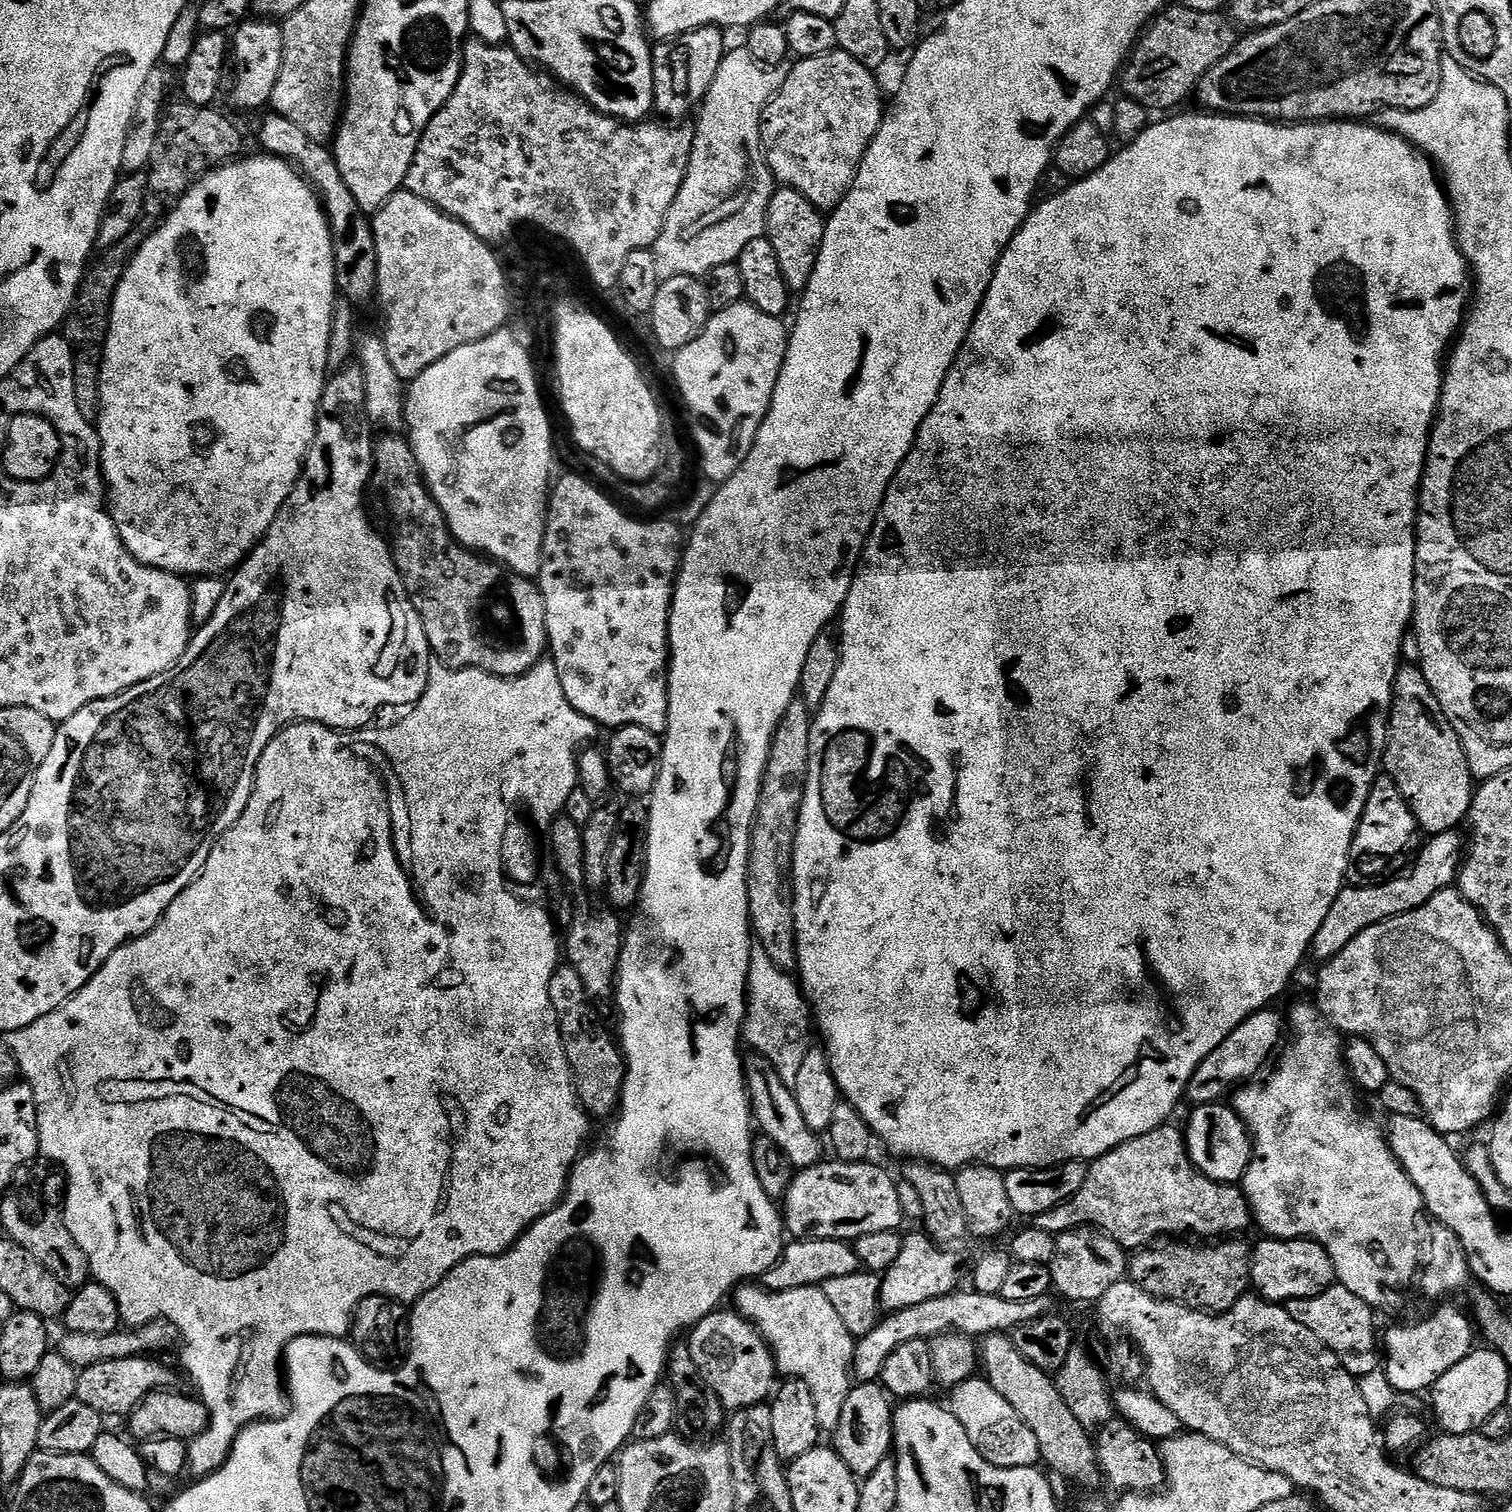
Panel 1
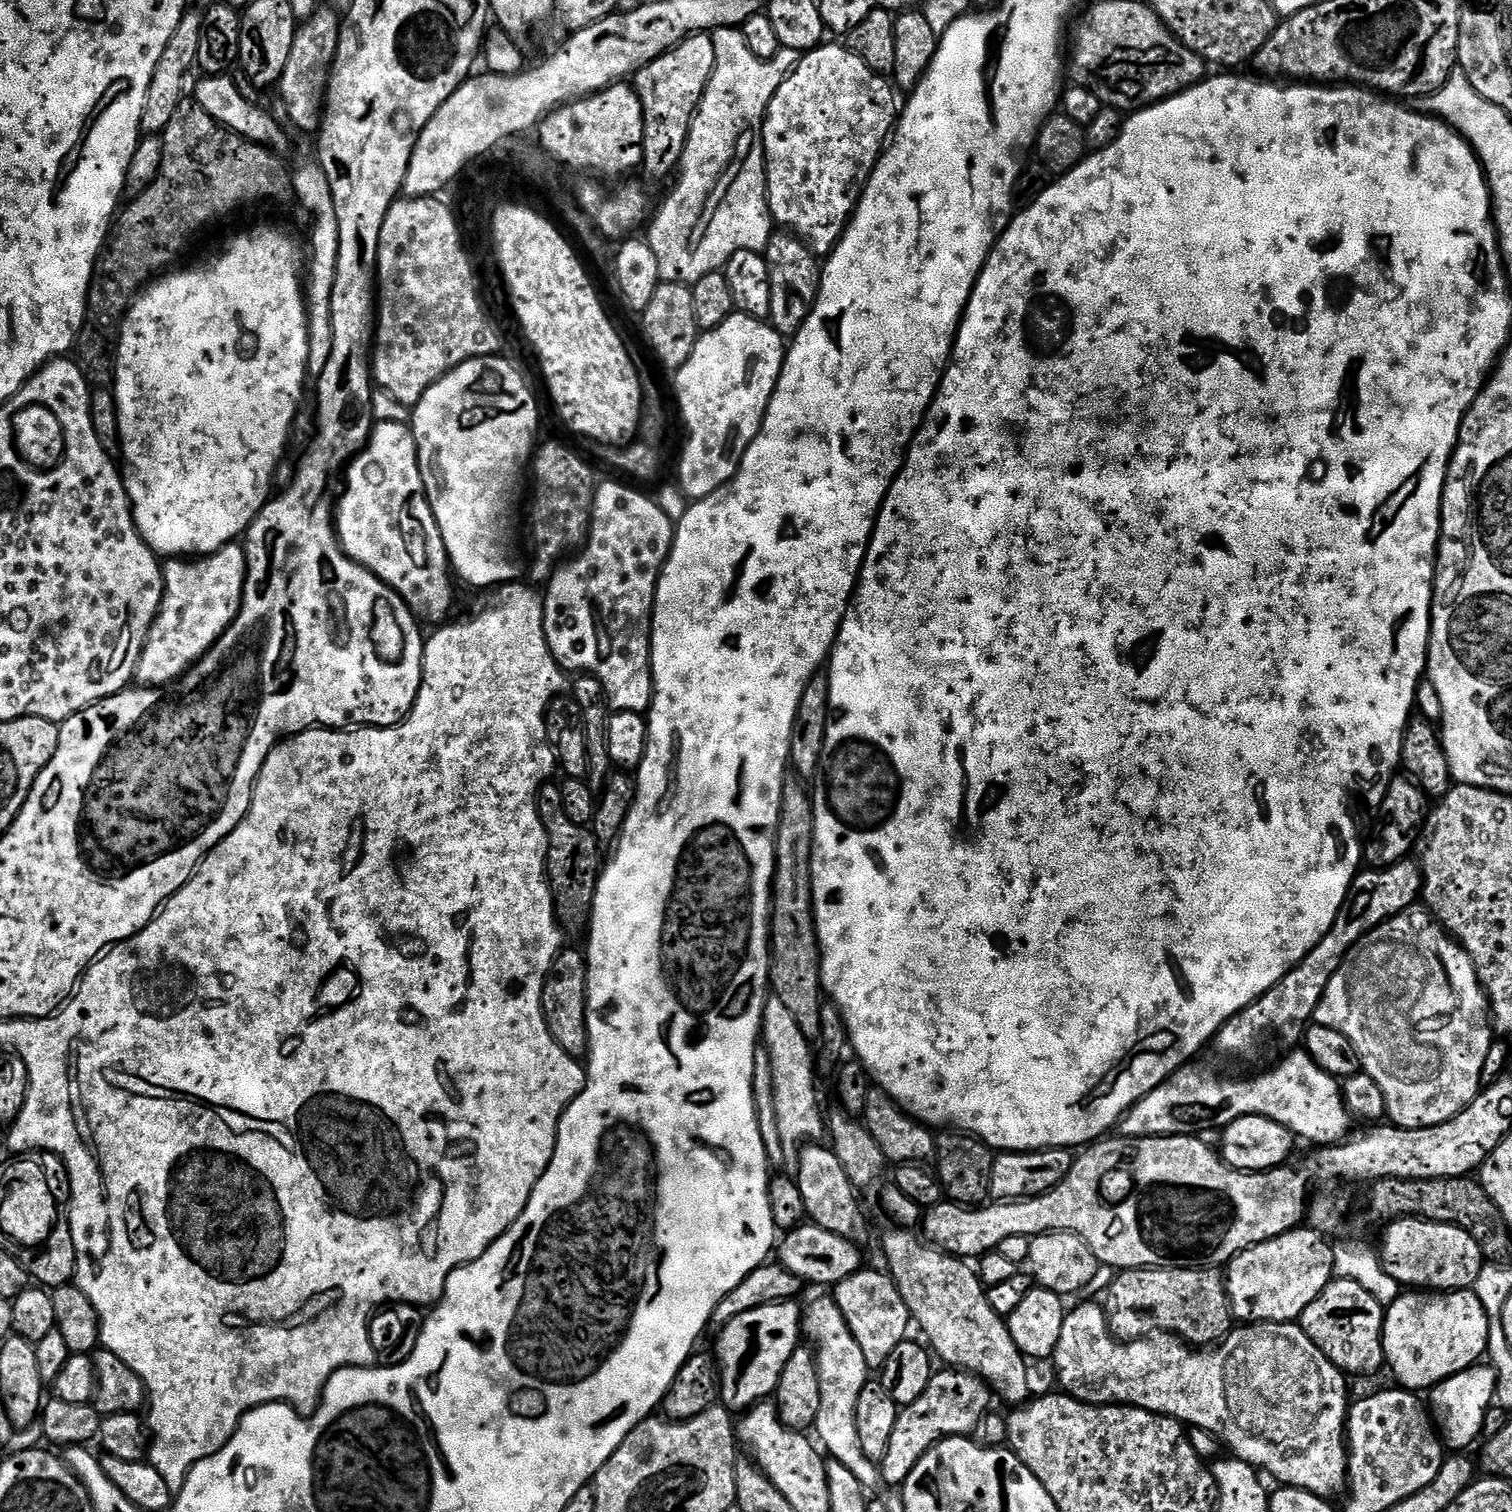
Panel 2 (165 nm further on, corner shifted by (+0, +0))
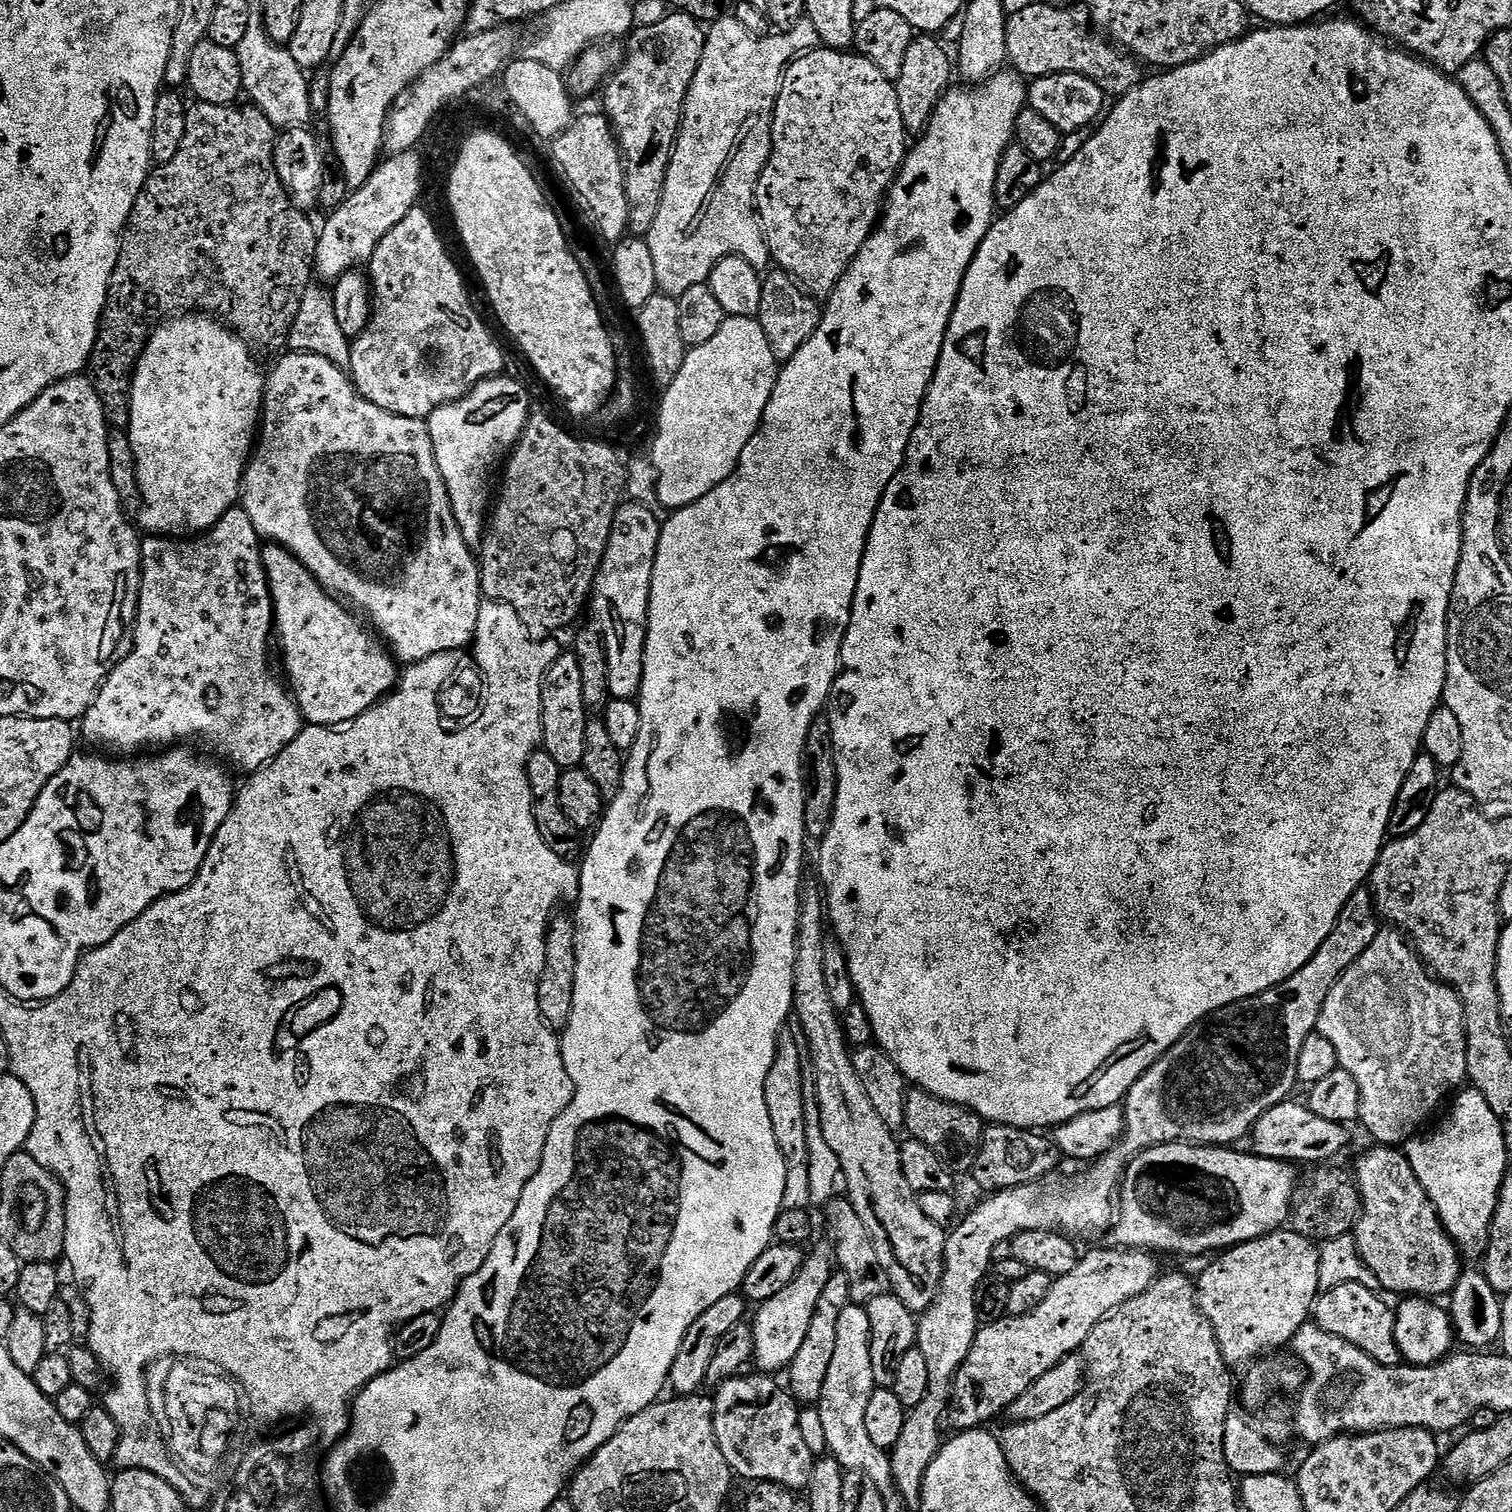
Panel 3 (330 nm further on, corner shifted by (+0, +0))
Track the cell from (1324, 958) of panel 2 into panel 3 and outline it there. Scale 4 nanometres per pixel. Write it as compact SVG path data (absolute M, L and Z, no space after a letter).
M1367 887L1354 890L1354 894L1350 894L1350 898L1346 902L1346 906L1342 906L1342 914L1338 918L1338 922L1334 926L1334 930L1330 930L1330 934L1326 938L1326 942L1322 942L1322 946L1318 946L1318 950L1310 958L1310 962L1306 962L1306 966L1302 966L1302 970L1298 970L1290 978L1286 978L1280 983L1277 988L1271 988L1266 990L1260 996L1251 996L1245 1000L1239 1000L1234 1002L1230 1006L1220 1008L1217 1012L1213 1012L1210 1019L1201 1020L1199 1024L1195 1024L1189 1030L1188 1033L1180 1039L1177 1044L1170 1046L1170 1050L1166 1050L1166 1054L1162 1054L1162 1058L1158 1058L1158 1062L1154 1062L1148 1068L1146 1074L1142 1074L1142 1078L1138 1078L1138 1082L1134 1082L1134 1086L1128 1091L1127 1096L1122 1101L1122 1107L1124 1110L1124 1135L1120 1137L1120 1141L1116 1143L1109 1150L1106 1155L1101 1156L1099 1160L1089 1163L1088 1168L1076 1181L1073 1182L1068 1176L1060 1176L1061 1174L1053 1174L1051 1176L1044 1177L1043 1180L1037 1180L1035 1184L1027 1184L1026 1186L1018 1186L1017 1188L1011 1188L1005 1192L997 1192L989 1195L988 1200L984 1200L964 1221L961 1219L959 1223L955 1225L947 1233L948 1241L946 1242L946 1250L944 1251L944 1273L940 1279L940 1289L938 1294L934 1298L934 1302L930 1305L924 1313L919 1317L918 1327L916 1330L916 1343L922 1350L922 1354L926 1354L926 1371L930 1374L930 1386L926 1390L926 1398L922 1398L922 1402L918 1402L918 1406L911 1409L905 1415L904 1425L902 1426L902 1434L898 1437L898 1442L890 1450L892 1457L892 1481L896 1483L896 1490L900 1494L901 1500L905 1505L916 1506L920 1503L920 1491L924 1485L924 1475L926 1470L930 1470L930 1466L934 1462L934 1458L940 1453L942 1447L942 1439L940 1440L940 1423L943 1425L946 1420L946 1413L948 1411L948 1401L952 1398L952 1383L956 1381L956 1375L958 1370L962 1366L962 1362L966 1362L966 1354L970 1354L970 1346L974 1346L974 1338L976 1337L978 1329L981 1327L982 1321L978 1318L976 1313L976 1295L978 1294L978 1286L989 1275L990 1269L993 1267L994 1261L992 1255L994 1254L994 1246L998 1246L998 1242L1009 1242L1013 1236L1018 1235L1020 1232L1026 1230L1046 1230L1047 1232L1062 1232L1069 1237L1077 1238L1076 1236L1100 1236L1111 1229L1117 1215L1118 1215L1118 1201L1120 1199L1120 1193L1122 1191L1122 1185L1124 1182L1124 1172L1128 1168L1128 1163L1131 1162L1135 1156L1147 1150L1147 1148L1156 1148L1160 1144L1179 1144L1181 1142L1186 1144L1202 1144L1205 1146L1232 1146L1235 1145L1235 1140L1240 1140L1249 1135L1253 1126L1258 1122L1258 1118L1262 1118L1262 1114L1266 1114L1266 1110L1270 1110L1274 1106L1283 1104L1285 1100L1289 1099L1293 1095L1292 1087L1297 1087L1298 1081L1296 1075L1298 1074L1298 1053L1302 1051L1302 1042L1306 1042L1306 1038L1312 1032L1316 1031L1316 1024L1320 1021L1320 1011L1322 1006L1326 1002L1326 998L1330 994L1330 990L1340 980L1340 975L1346 971L1350 966L1354 966L1354 962L1360 957L1364 951L1370 946L1370 942L1374 942L1376 933L1378 931L1378 920L1374 915L1374 905L1372 902L1371 891Z

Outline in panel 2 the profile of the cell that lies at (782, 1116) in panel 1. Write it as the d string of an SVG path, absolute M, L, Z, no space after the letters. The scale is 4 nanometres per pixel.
M820 1142L805 1144L799 1149L794 1163L796 1163L794 1175L798 1182L798 1190L802 1190L802 1199L806 1201L807 1219L813 1224L822 1226L822 1230L830 1230L830 1234L864 1242L868 1236L868 1220L860 1209L859 1198L856 1197L858 1189L850 1182L846 1170L842 1170L842 1162L838 1162L836 1153L831 1147Z

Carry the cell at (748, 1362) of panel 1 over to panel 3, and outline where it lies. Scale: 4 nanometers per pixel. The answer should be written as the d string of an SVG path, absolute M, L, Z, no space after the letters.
M831 1243L820 1244L804 1257L804 1265L796 1273L795 1278L782 1290L782 1294L774 1294L766 1303L755 1309L756 1320L751 1321L754 1338L755 1367L764 1374L780 1374L792 1363L794 1354L802 1347L806 1339L806 1329L810 1327L810 1318L814 1318L814 1310L818 1307L818 1298L822 1298L822 1289L834 1274L834 1249Z

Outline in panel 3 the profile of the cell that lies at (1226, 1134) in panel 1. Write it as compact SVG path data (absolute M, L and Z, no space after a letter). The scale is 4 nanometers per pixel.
M1289 1098L1283 1104L1266 1110L1266 1114L1258 1118L1250 1133L1255 1155L1295 1162L1297 1165L1308 1164L1307 1166L1320 1166L1335 1161L1332 1159L1348 1144L1349 1129L1342 1124L1326 1122L1326 1118L1318 1118L1318 1114L1314 1114L1307 1103L1295 1104L1294 1101L1295 1099Z

